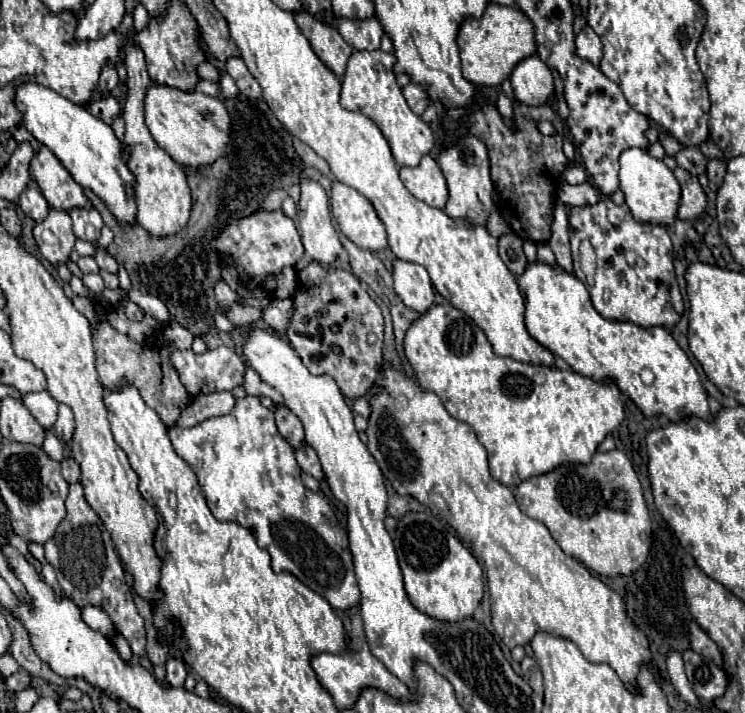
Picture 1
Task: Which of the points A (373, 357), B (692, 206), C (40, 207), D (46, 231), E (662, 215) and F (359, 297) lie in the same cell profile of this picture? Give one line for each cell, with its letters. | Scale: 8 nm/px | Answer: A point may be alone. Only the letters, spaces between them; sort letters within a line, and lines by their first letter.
A F
B
C
D
E

